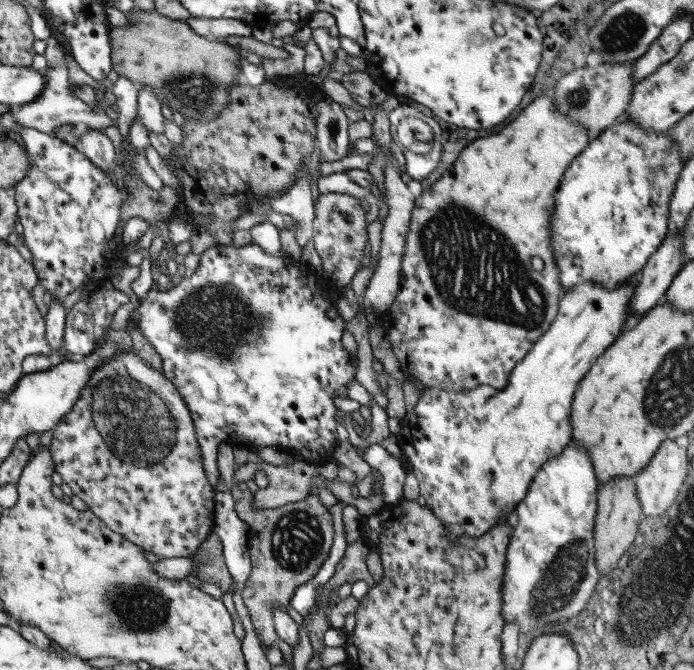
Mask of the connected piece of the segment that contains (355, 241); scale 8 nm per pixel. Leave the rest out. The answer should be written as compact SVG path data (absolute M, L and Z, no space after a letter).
M319 194L315 198L312 218L312 240L314 248L321 259L323 277L337 287L349 285L363 259L361 250L367 242L364 215L367 210L361 209L359 199L345 194Z

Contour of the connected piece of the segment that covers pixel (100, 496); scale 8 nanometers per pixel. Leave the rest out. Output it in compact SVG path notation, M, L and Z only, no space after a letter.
M131 349L122 350L116 356L102 362L90 375L87 384L79 393L80 398L71 407L71 411L50 430L51 440L48 446L49 456L52 457L54 471L60 474L63 483L67 484L72 494L83 500L88 508L109 530L120 534L143 551L151 552L161 558L181 558L192 556L212 532L214 527L214 491L208 483L208 478L202 469L200 450L197 446L196 434L193 430L189 410L181 400L180 394L161 372L147 366Z

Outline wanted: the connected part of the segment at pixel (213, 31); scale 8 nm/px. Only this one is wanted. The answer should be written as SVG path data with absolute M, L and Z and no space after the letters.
M189 17L183 20L201 36L218 40L221 37L237 38L251 35L251 25L230 18Z

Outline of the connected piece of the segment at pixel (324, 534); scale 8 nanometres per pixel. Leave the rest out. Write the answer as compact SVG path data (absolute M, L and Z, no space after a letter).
M316 485L305 498L272 509L252 507L254 493L248 489L235 490L232 499L236 515L249 525L250 573L244 582L241 600L264 652L279 640L273 627L273 606L285 608L295 587L311 580L327 560L333 536L330 506L319 502Z

